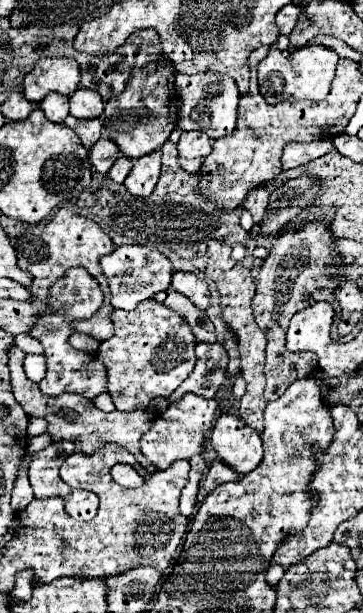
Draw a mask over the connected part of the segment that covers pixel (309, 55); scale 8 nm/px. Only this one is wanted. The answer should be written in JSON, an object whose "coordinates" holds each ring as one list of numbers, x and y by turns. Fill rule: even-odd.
{"coordinates":[[308,45,296,51,280,51,270,47,268,55,258,63,258,85,260,93,268,103,282,103,288,99,312,99,322,101,330,93,334,69,338,65,338,53,324,45]]}

